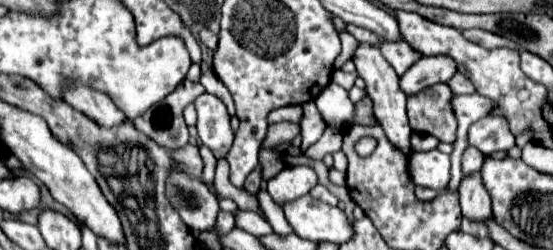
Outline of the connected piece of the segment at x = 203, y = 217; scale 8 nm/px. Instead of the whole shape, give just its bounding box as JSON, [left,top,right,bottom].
[167,173,219,231]

